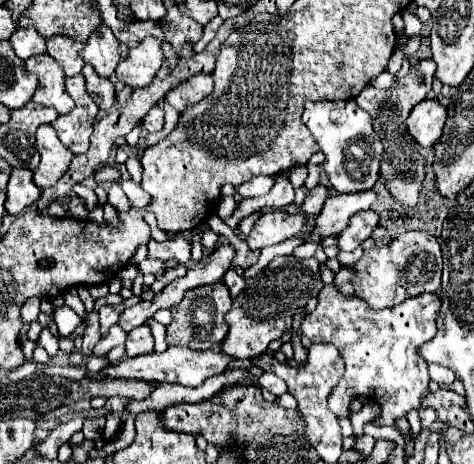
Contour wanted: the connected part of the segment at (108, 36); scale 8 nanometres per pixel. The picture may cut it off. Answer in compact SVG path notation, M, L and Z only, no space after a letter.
M100 24L100 28L96 28L88 36L82 48L82 58L84 62L92 64L100 76L108 78L114 72L118 60L126 58L126 52L128 52L128 46L118 42L106 24Z

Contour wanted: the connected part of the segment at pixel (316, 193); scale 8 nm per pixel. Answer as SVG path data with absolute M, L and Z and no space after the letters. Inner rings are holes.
M318 184L316 188L312 188L312 190L306 194L306 198L304 198L302 214L306 214L306 216L316 216L316 214L322 210L322 204L324 204L326 196L330 196L330 194L332 194L332 190L326 188L326 186L322 186L322 184Z

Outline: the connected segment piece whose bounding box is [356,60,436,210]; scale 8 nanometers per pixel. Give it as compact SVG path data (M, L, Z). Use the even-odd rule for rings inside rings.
M422 60L418 66L412 66L404 78L396 80L390 90L376 90L374 86L366 86L356 96L356 104L372 116L374 130L382 138L382 144L384 144L382 162L380 162L380 176L384 178L386 190L392 194L392 198L404 210L414 210L416 204L420 202L420 190L422 190L422 182L424 182L426 166L428 166L428 160L426 160L422 148L406 132L406 118L408 118L408 112L418 102L422 102L426 98L426 94L430 92L434 72L436 72L434 62Z

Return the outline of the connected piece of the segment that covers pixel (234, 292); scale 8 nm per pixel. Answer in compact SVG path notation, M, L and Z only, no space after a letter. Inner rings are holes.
M228 268L228 272L222 276L222 282L228 288L228 292L230 292L232 298L238 296L238 292L242 292L242 288L244 288L244 278L238 276L234 268Z

